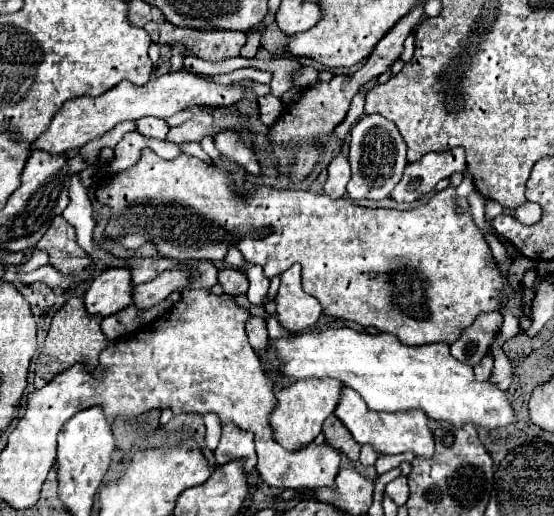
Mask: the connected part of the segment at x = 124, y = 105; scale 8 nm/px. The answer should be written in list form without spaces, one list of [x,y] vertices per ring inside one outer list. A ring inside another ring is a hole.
[[[186,69],[150,79],[142,87],[132,85],[130,81],[120,81],[120,85],[108,89],[98,97],[86,95],[86,97],[66,101],[60,113],[56,113],[56,117],[52,119],[50,129],[32,143],[32,151],[40,149],[50,155],[64,155],[66,151],[80,149],[86,143],[102,137],[122,121],[136,121],[146,115],[166,119],[176,115],[178,111],[192,109],[192,107],[230,107],[238,103],[244,97],[244,93],[246,93],[246,87],[242,87],[240,83],[230,83],[230,85],[214,83],[208,77],[196,75]]]

